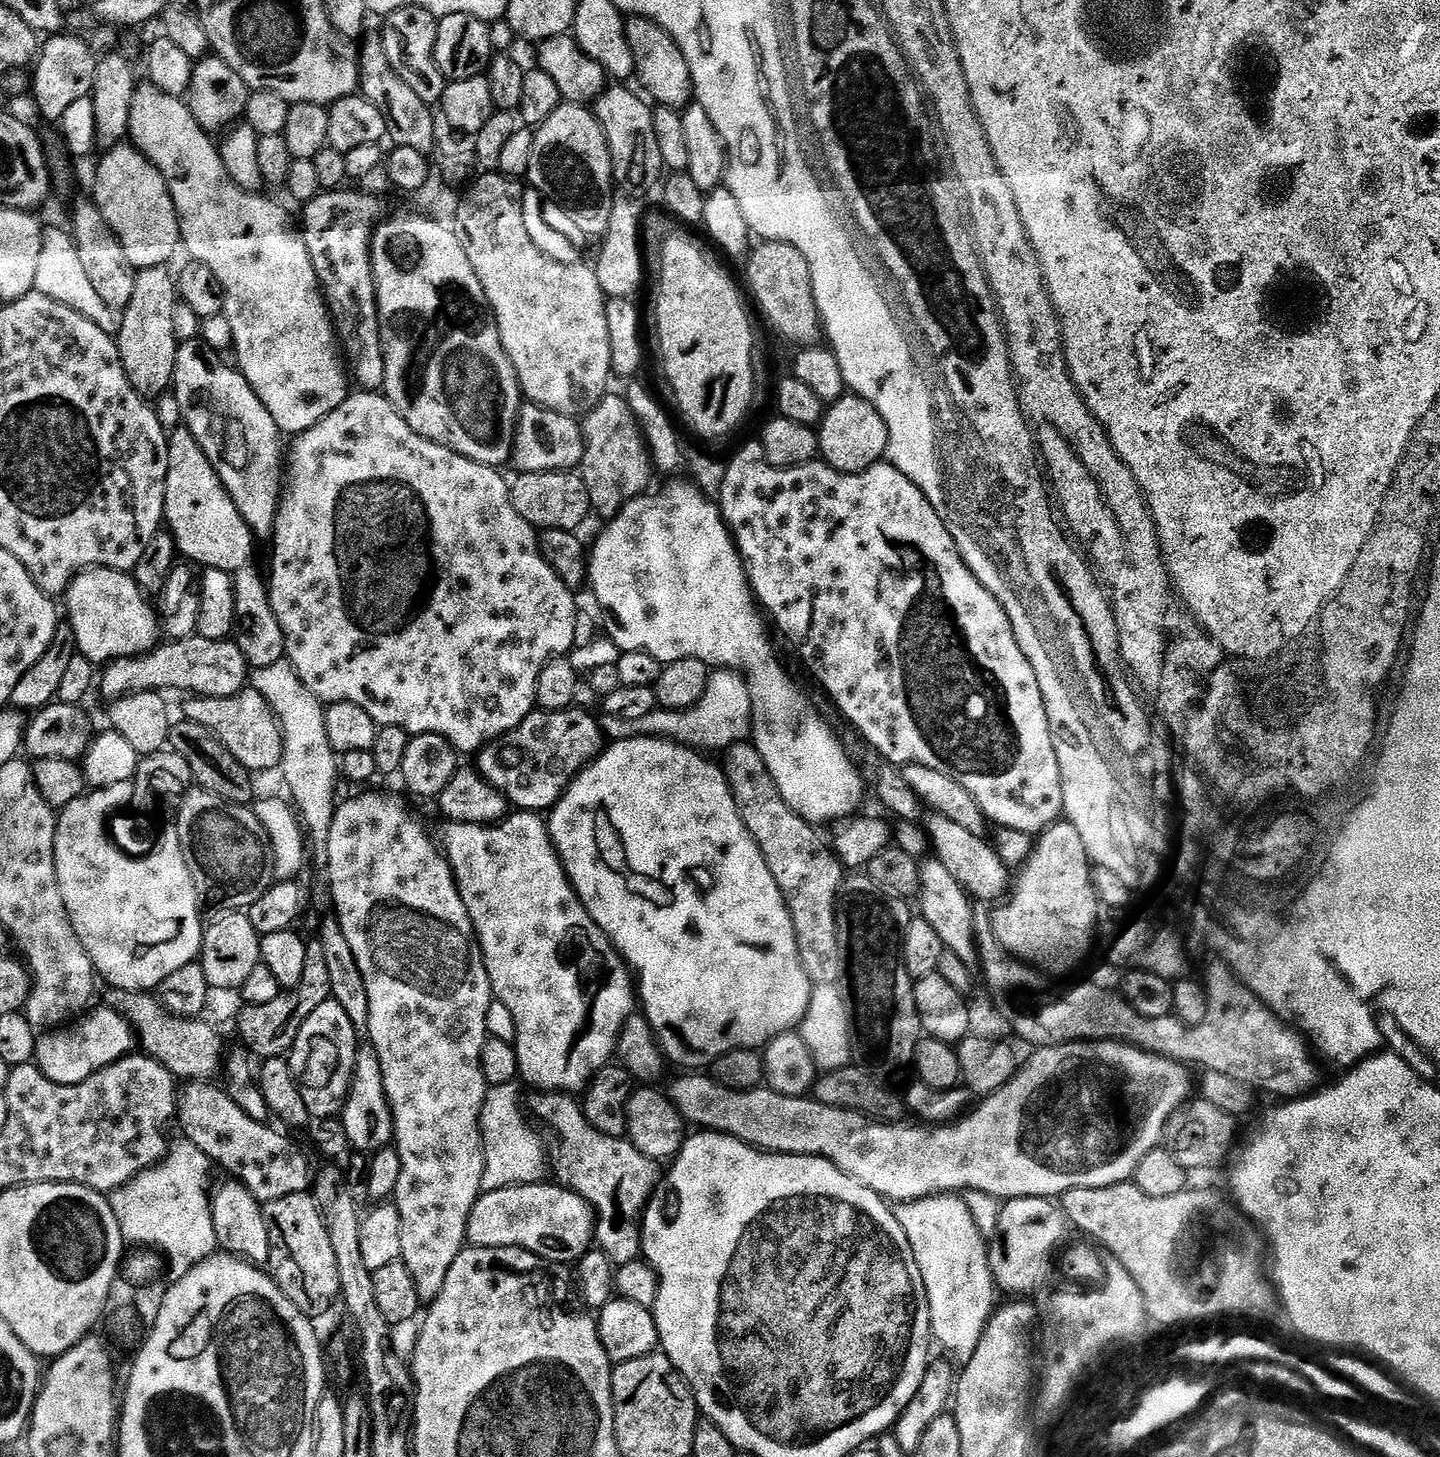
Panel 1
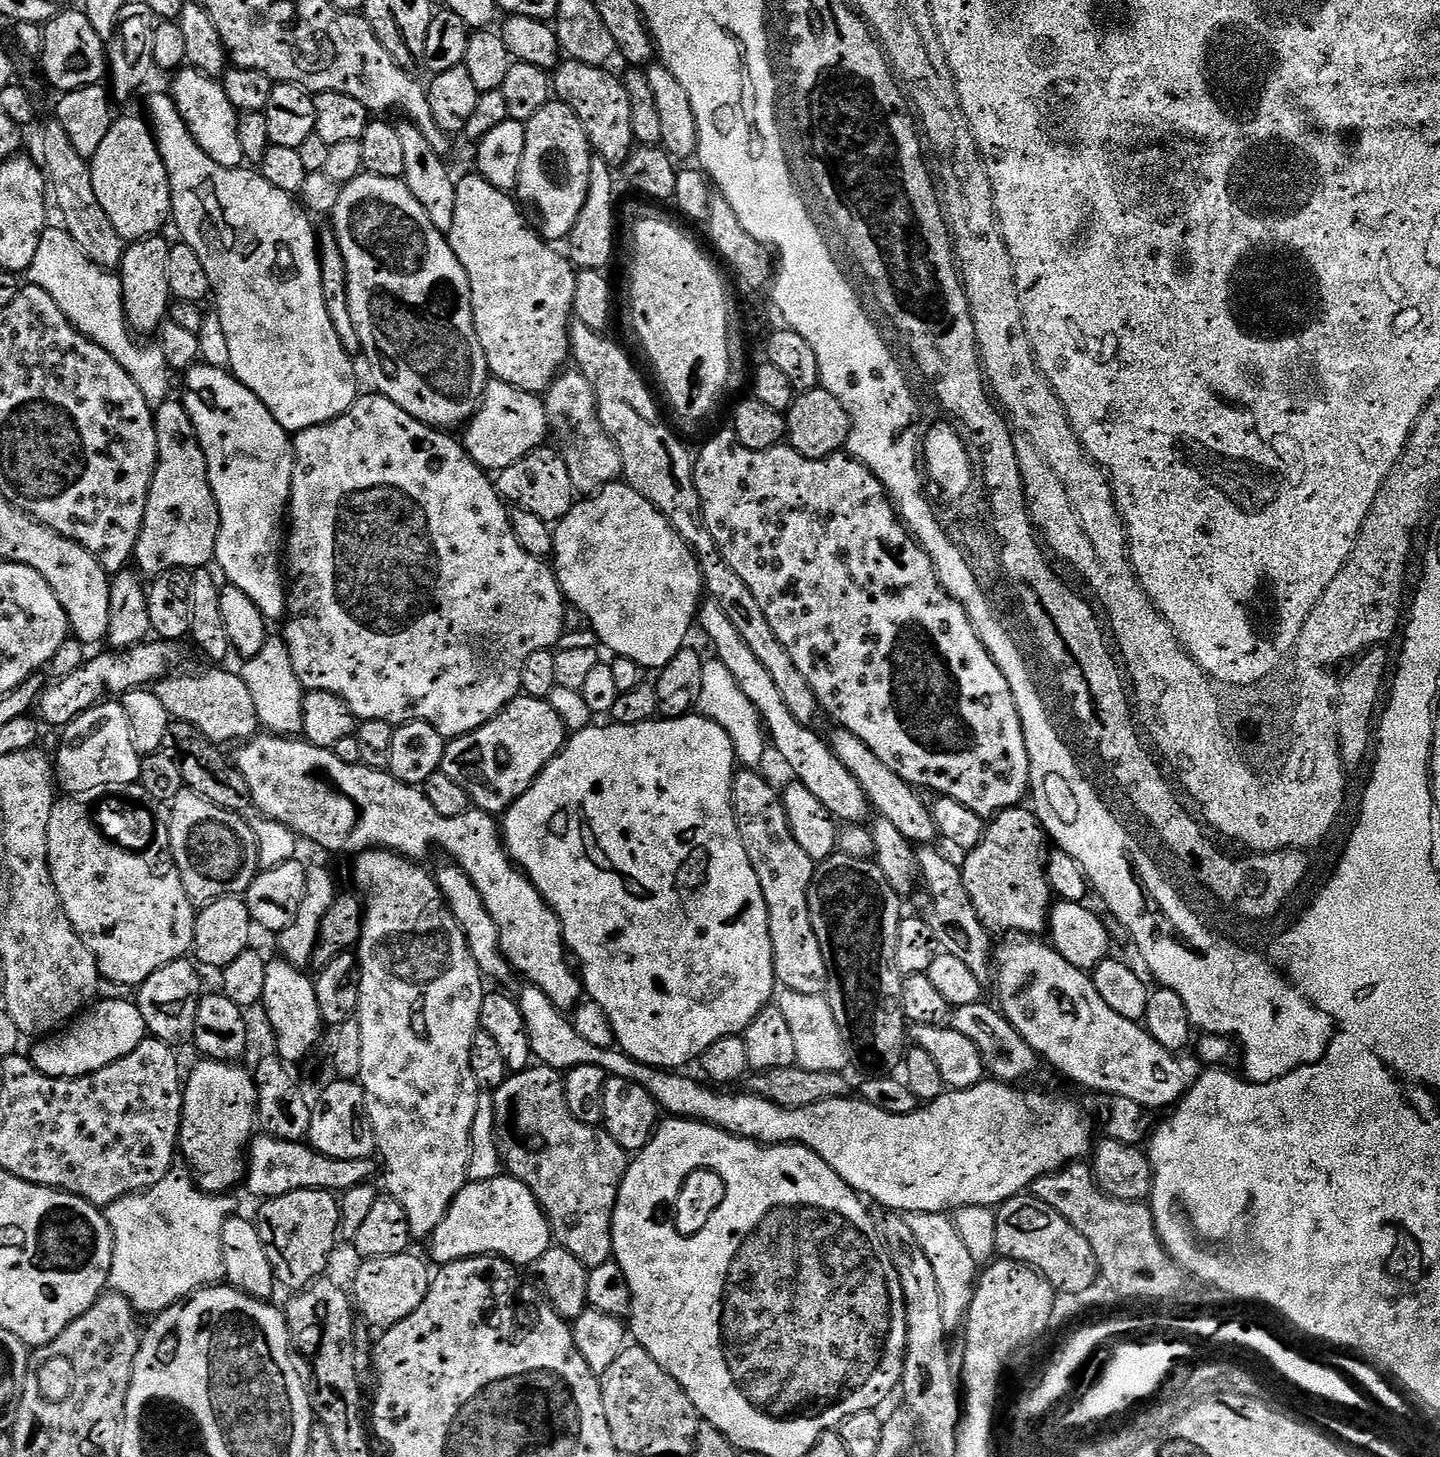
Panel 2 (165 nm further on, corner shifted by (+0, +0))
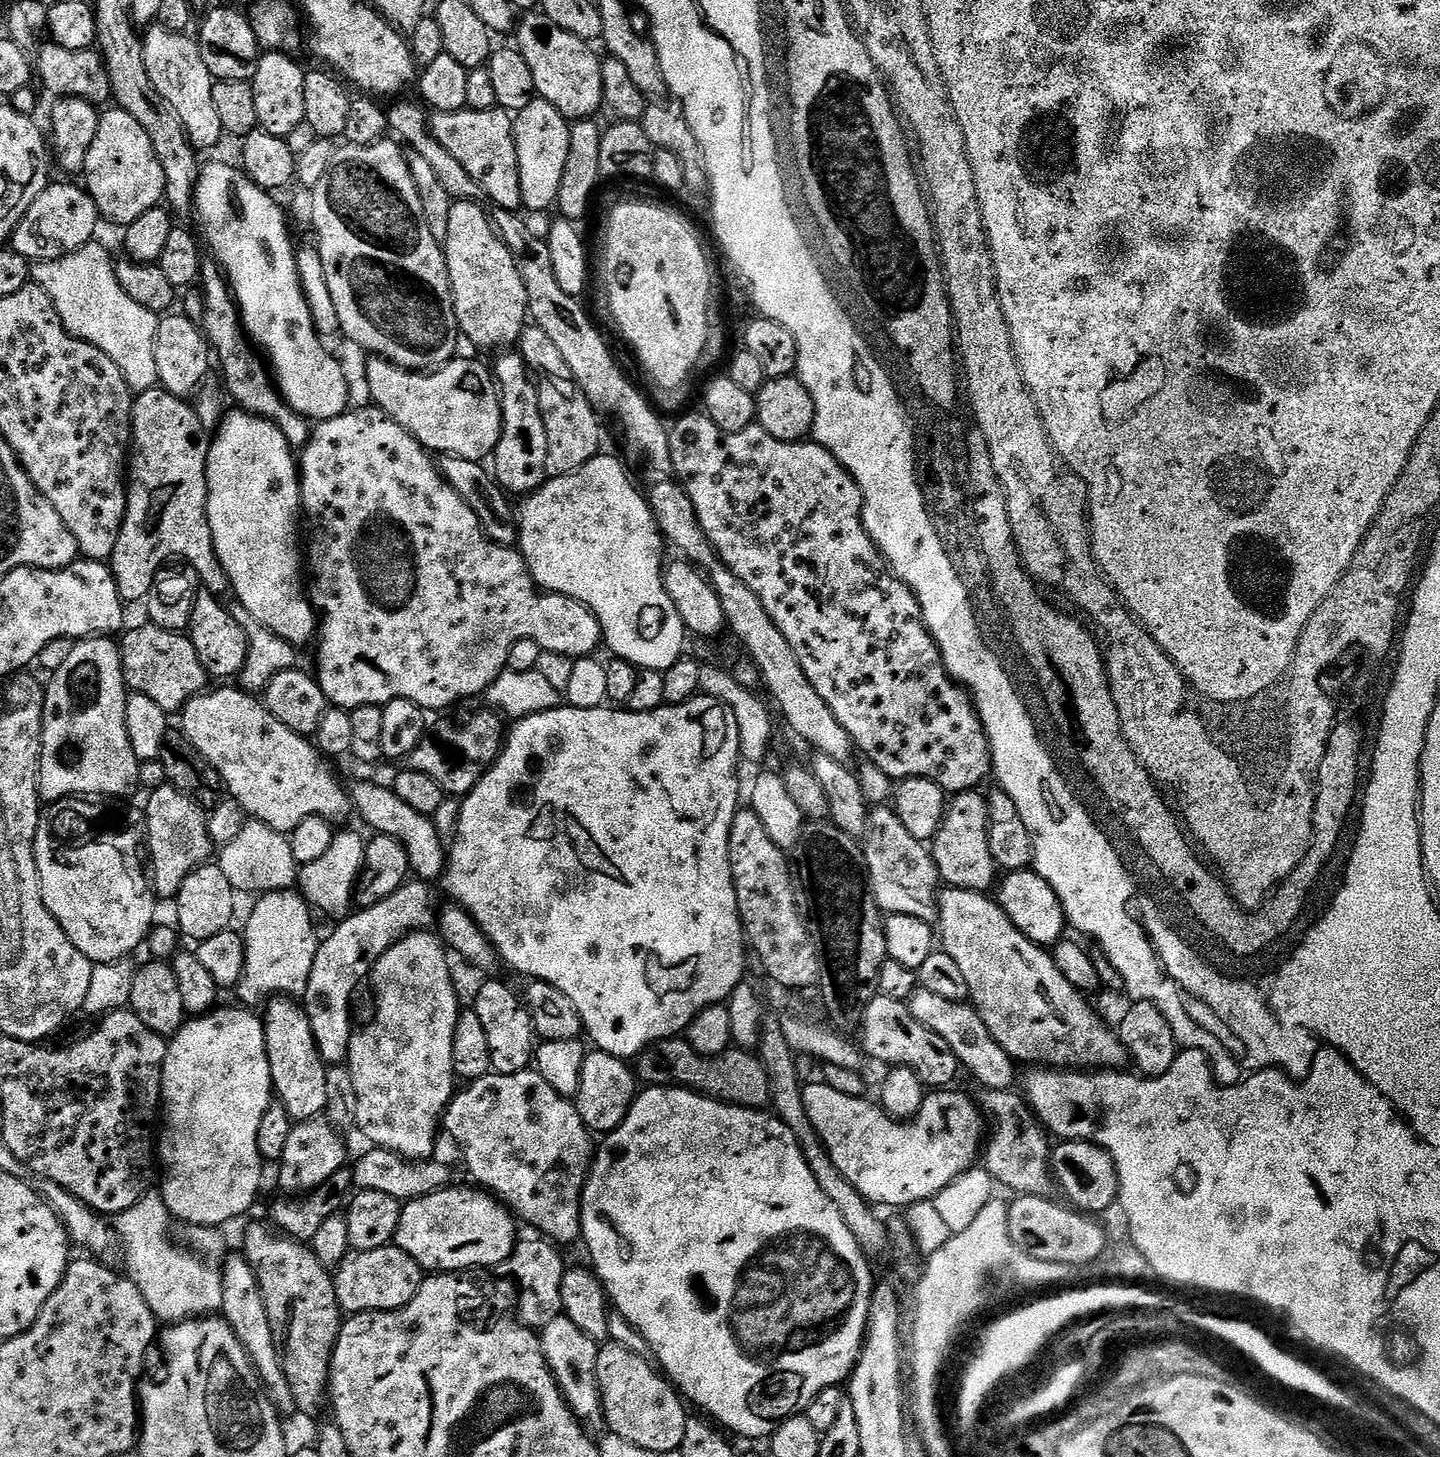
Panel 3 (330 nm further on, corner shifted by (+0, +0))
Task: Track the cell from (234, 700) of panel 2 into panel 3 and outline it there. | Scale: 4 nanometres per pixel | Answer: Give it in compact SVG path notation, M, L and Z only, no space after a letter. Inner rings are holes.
M144 622L141 628L130 628L123 633L124 640L121 639L119 645L124 683L132 692L146 694L146 698L158 702L164 712L175 714L209 687L209 674L187 635L162 630L151 622Z

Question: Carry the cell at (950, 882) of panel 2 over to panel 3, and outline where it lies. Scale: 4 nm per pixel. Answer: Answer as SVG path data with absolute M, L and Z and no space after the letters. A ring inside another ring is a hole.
M876 806L868 814L868 831L862 840L866 879L872 897L881 913L913 915L914 918L935 921L938 916L938 893L942 888L940 871L929 845L914 838L888 806Z

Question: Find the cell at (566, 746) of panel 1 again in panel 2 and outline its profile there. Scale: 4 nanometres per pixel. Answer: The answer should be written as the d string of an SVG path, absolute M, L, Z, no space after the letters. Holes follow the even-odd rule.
M521 694L478 730L449 739L444 745L440 771L466 790L469 801L479 811L503 814L530 790L538 774L564 748L569 735L562 718L558 718L558 710L547 699Z

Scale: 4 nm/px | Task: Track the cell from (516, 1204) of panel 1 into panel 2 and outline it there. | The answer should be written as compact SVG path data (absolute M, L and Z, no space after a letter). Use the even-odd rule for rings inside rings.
M501 1174L489 1180L473 1180L467 1184L454 1198L450 1210L446 1210L446 1218L438 1222L438 1230L430 1238L432 1256L437 1265L443 1266L454 1260L465 1260L471 1256L501 1256L517 1266L535 1265L546 1250L554 1247L552 1223L544 1213L544 1207L534 1198L534 1194L522 1181L514 1176Z

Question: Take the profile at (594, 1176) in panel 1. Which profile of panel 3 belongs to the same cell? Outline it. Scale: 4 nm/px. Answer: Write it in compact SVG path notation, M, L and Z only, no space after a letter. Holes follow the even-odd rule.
M535 1070L501 1076L489 1074L471 1081L465 1088L468 1089L457 1091L448 1103L442 1128L460 1147L469 1174L477 1180L475 1183L515 1210L523 1223L525 1220L533 1224L541 1237L560 1246L575 1240L577 1243L581 1239L580 1203L594 1159L594 1136L582 1122L575 1103L553 1090Z

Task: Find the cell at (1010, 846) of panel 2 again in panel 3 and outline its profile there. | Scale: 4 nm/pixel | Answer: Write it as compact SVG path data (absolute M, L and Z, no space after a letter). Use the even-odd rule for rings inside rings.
M983 791L958 792L951 797L944 821L930 842L930 851L940 871L941 881L947 887L980 893L989 891L992 879L993 884L997 879L998 867L991 856L988 841L988 802Z

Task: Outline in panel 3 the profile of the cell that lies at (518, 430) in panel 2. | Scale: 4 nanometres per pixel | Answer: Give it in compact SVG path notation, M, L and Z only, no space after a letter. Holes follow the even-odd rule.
M372 358L366 370L370 384L371 403L381 408L398 426L402 426L429 453L444 452L445 457L457 456L463 460L483 461L496 451L500 437L500 393L497 392L494 378L487 367L476 360L453 358L435 370L414 372L411 368L400 368L389 360Z

